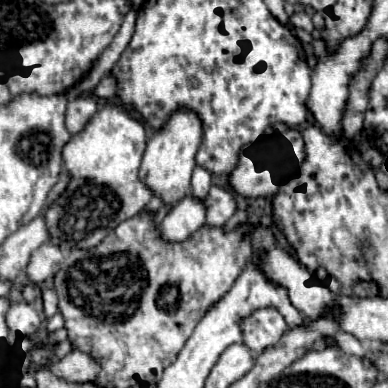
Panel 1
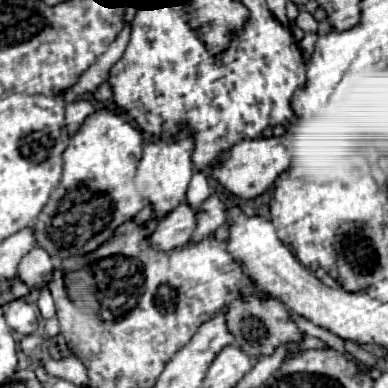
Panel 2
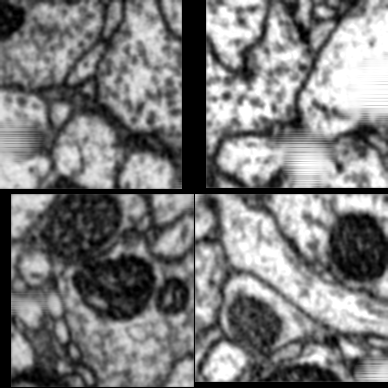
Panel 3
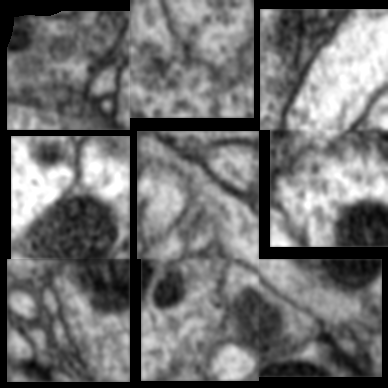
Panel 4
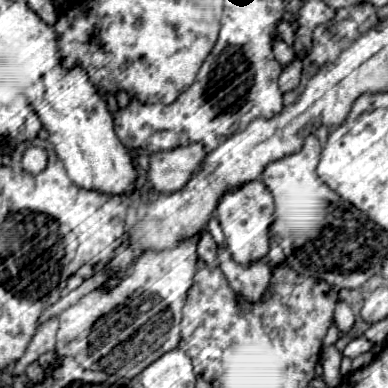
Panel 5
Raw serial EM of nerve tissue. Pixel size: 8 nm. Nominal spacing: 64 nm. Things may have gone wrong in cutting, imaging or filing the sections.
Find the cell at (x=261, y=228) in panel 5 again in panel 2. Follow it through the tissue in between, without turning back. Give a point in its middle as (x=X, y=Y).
(x=165, y=170)

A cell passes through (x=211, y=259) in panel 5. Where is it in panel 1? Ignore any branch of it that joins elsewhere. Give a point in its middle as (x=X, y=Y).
(x=220, y=205)

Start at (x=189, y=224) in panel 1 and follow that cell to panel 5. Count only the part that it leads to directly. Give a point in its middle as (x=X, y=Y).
(x=251, y=283)

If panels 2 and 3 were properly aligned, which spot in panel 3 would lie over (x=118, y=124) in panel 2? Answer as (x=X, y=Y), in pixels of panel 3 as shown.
(x=106, y=119)

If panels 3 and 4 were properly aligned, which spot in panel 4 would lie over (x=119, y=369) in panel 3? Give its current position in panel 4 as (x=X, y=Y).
(x=115, y=363)

